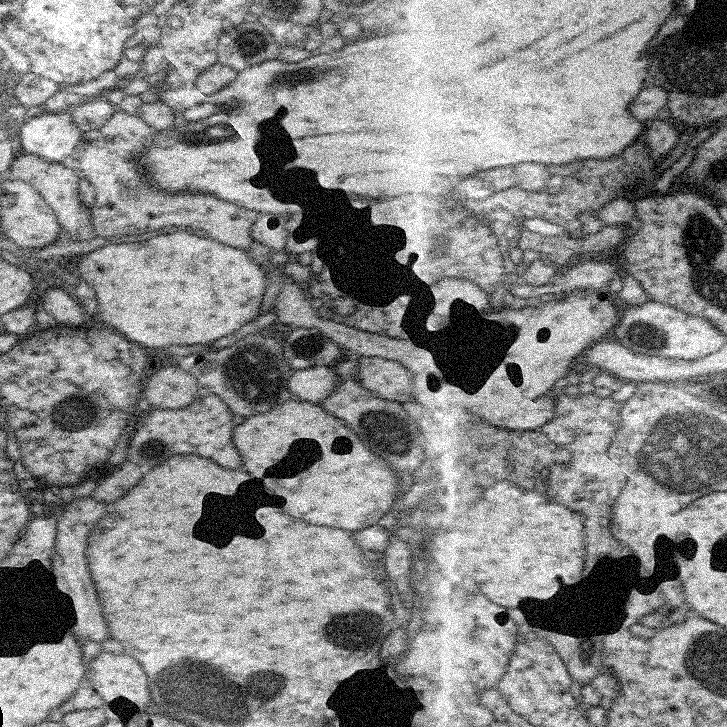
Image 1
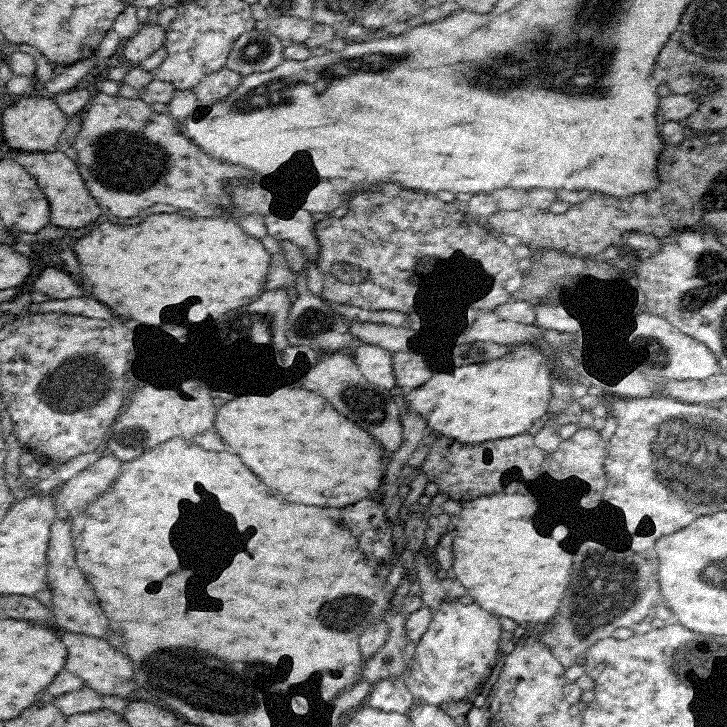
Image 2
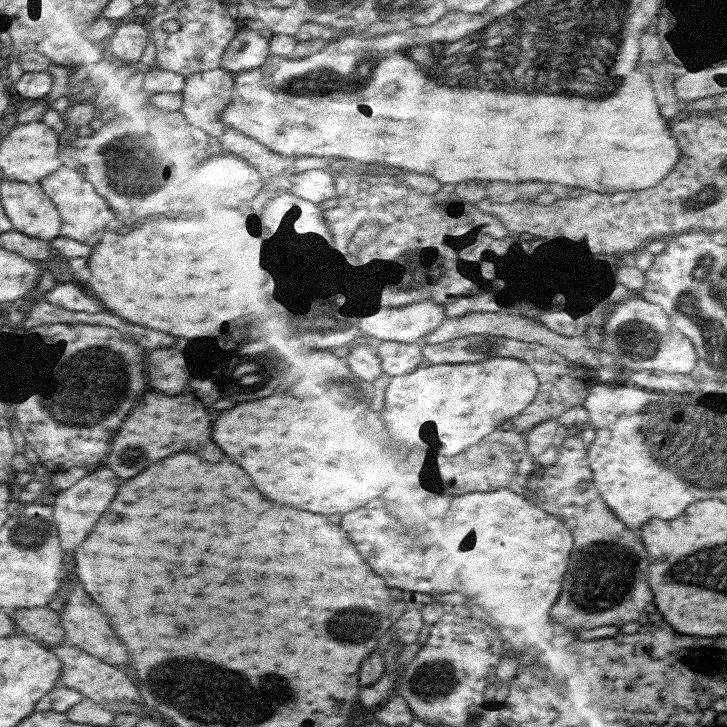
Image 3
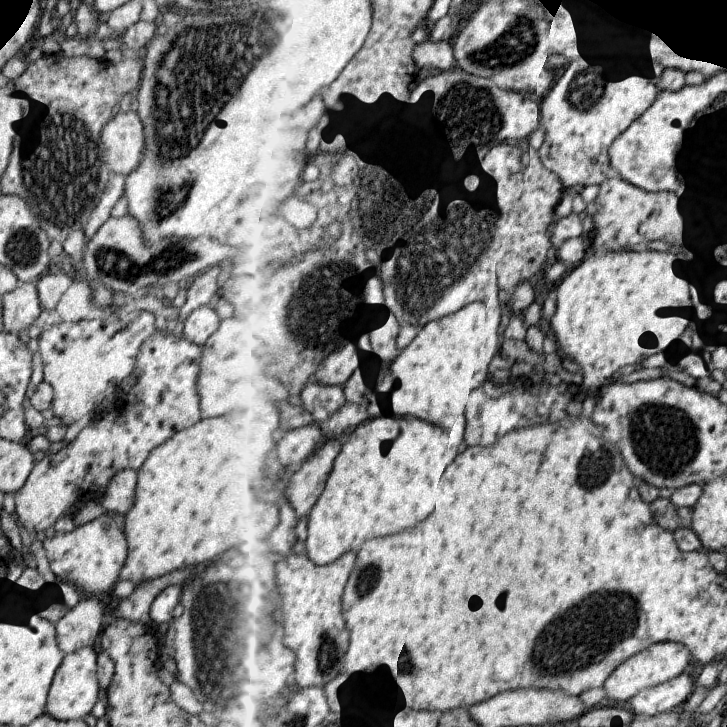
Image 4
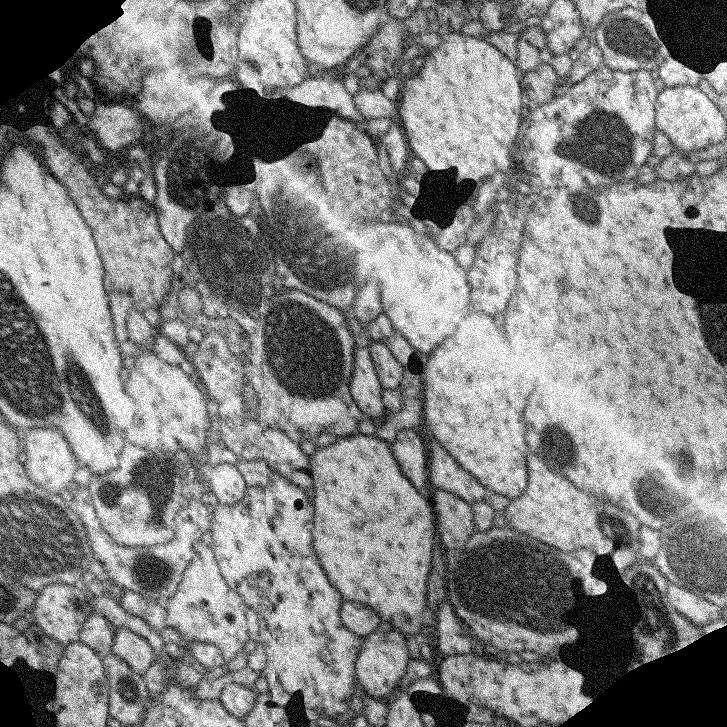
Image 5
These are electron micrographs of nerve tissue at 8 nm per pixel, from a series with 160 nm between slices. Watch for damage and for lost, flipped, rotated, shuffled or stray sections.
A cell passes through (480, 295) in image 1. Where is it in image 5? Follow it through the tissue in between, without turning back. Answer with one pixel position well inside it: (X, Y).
(365, 388)

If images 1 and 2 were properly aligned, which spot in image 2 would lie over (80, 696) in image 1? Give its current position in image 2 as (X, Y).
(70, 676)

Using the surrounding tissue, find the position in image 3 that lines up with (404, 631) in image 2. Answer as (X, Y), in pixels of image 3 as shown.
(411, 640)

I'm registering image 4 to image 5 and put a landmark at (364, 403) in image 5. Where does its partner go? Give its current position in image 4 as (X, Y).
(316, 387)

